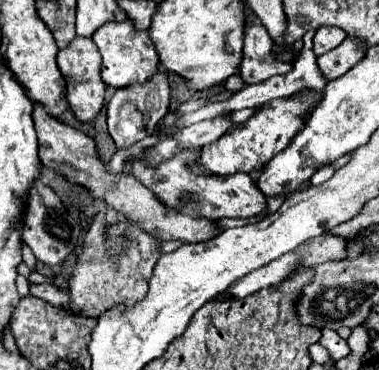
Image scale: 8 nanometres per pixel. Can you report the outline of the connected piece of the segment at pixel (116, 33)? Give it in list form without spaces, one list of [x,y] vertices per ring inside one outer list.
[[[107,22],[101,26],[91,40],[101,52],[101,80],[105,86],[111,88],[127,88],[131,84],[143,84],[147,82],[155,72],[159,64],[159,56],[155,52],[153,42],[149,40],[149,34],[145,30],[133,30],[133,22]]]

